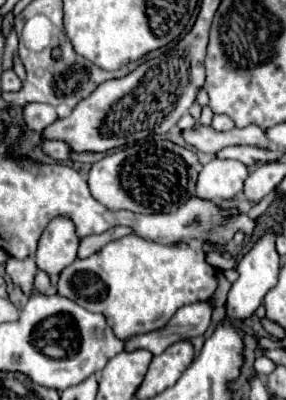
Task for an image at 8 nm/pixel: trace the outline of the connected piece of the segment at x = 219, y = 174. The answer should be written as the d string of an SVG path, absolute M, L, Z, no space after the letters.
M213 159L209 161L197 179L197 195L201 199L223 201L233 199L243 191L243 181L249 171L241 161Z

